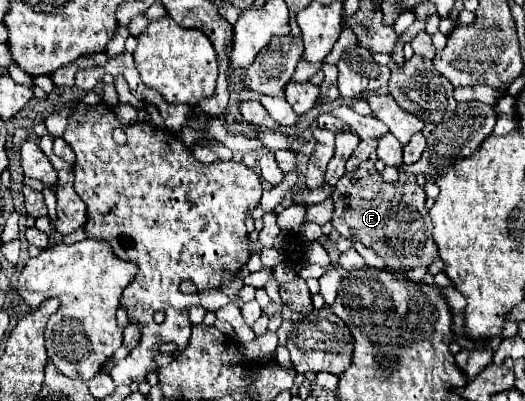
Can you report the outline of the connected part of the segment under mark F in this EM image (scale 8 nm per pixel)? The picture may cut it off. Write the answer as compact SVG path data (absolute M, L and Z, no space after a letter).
M368 159L356 171L344 173L338 179L332 193L332 225L342 237L374 249L386 261L390 271L406 273L420 265L428 267L436 259L438 247L432 237L432 221L424 207L424 199L426 193L422 185L416 181L386 183Z

